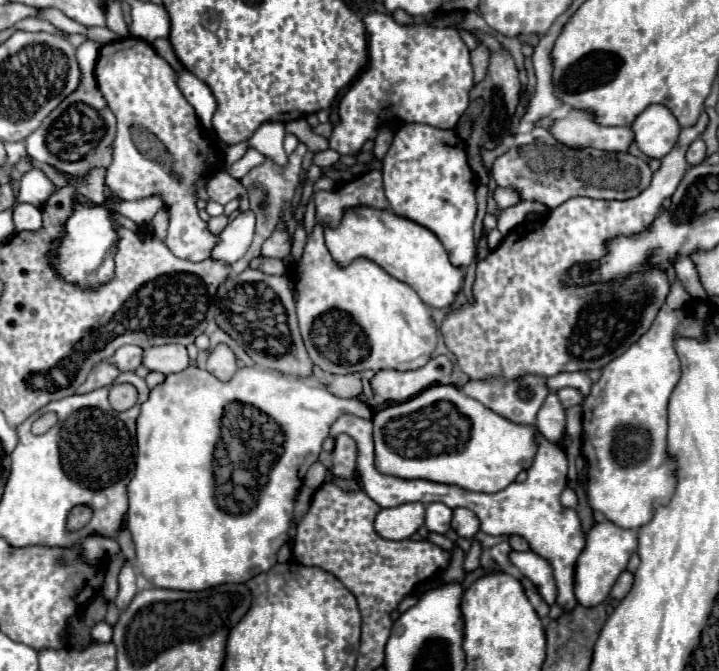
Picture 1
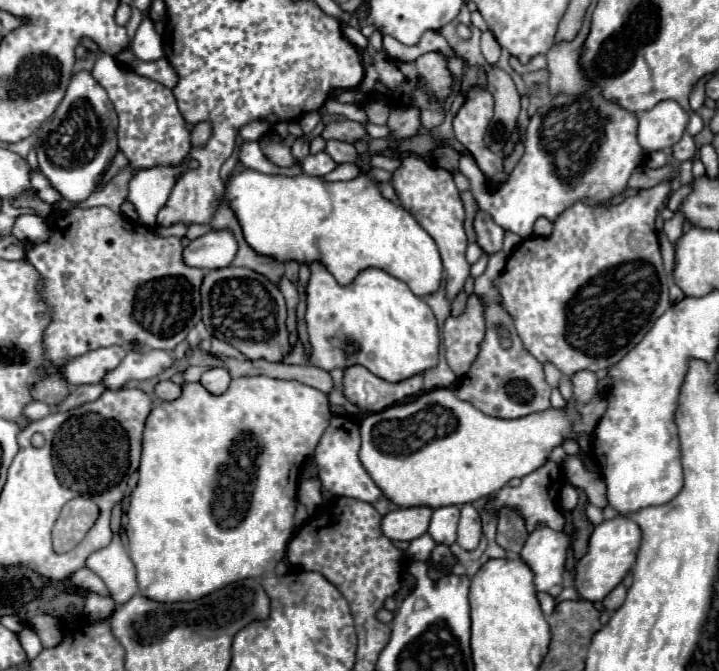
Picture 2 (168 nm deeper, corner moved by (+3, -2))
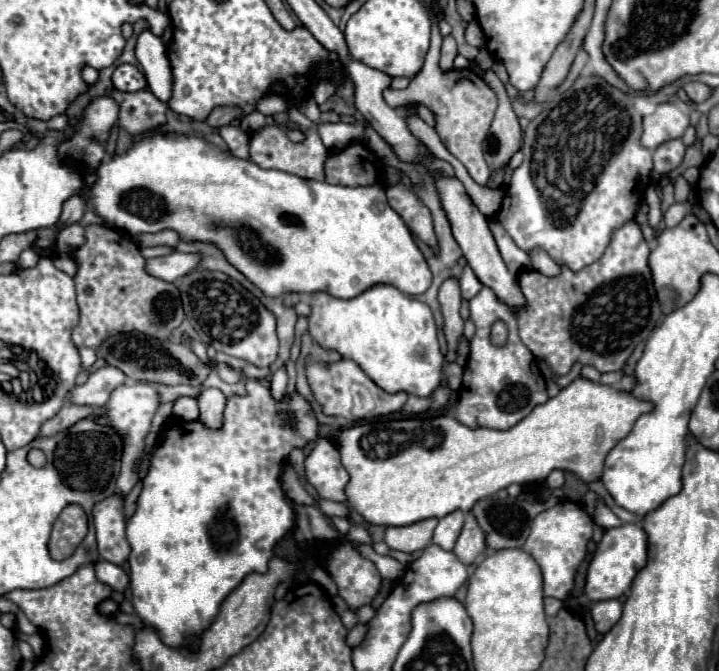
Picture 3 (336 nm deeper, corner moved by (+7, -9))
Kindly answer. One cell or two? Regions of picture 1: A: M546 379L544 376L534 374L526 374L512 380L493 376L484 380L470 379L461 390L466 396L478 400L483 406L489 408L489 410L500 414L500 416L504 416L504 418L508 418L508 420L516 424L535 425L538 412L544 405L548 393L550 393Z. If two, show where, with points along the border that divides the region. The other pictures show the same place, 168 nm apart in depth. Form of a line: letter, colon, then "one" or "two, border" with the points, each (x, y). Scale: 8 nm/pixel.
A: one

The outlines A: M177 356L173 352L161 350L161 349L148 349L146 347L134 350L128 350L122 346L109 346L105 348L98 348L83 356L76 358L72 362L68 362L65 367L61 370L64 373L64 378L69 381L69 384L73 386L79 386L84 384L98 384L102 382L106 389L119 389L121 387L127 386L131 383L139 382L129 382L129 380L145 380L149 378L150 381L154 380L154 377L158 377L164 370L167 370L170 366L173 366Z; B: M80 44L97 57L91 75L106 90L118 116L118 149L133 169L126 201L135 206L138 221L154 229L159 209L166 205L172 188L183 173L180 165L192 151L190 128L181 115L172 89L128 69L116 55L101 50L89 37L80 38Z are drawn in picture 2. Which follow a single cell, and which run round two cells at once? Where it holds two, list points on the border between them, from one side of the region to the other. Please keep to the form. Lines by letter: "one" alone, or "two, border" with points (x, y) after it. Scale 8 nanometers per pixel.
A: two, border (129, 350), (124, 355), (124, 358), (103, 376), (102, 381)
B: two, border (179, 165), (154, 165), (148, 169), (138, 170), (133, 175)

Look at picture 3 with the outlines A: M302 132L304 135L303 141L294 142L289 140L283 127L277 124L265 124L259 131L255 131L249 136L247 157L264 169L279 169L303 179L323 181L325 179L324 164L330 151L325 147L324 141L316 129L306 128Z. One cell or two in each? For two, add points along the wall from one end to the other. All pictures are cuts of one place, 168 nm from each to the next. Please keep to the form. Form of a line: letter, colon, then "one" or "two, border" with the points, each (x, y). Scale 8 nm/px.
A: one

